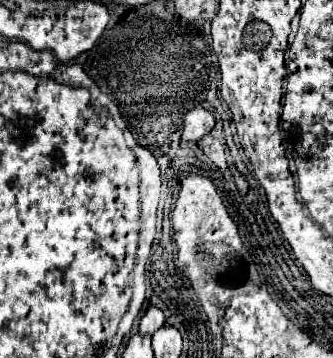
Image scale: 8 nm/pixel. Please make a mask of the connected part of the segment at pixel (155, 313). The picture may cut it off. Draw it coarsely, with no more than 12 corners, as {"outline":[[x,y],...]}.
{"outline":[[148,307],[138,333],[154,335],[164,325],[164,313]]}

